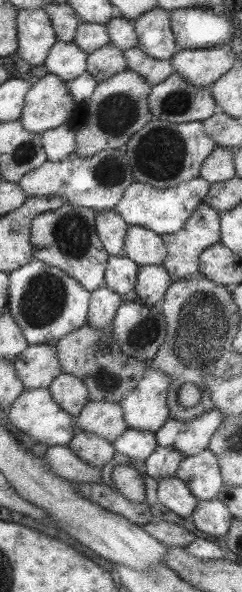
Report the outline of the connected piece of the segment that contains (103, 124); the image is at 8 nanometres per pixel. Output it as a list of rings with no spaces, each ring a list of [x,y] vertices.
[[[128,69],[96,83],[92,95],[77,105],[69,117],[69,126],[74,132],[74,153],[87,158],[103,150],[124,147],[135,132],[153,119],[147,103],[150,87],[141,76]]]

